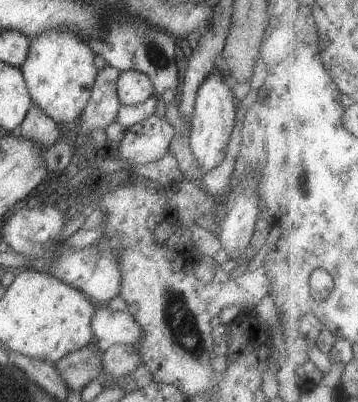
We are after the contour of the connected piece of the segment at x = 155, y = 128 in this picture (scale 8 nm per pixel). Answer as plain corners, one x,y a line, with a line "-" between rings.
151,114
126,129
123,139
109,151
117,159
132,164
158,161
175,136
173,125
162,117

